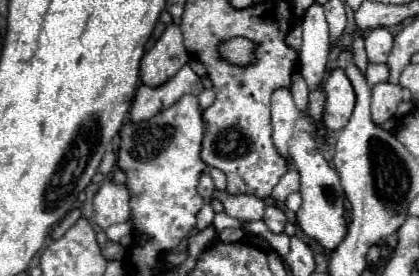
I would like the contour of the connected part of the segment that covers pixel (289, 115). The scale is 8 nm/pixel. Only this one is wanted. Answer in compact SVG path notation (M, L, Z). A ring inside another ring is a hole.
M276 90L272 94L272 140L278 150L278 154L288 160L290 164L290 154L288 154L288 142L290 136L294 134L294 122L300 116L300 112L294 106L292 94L288 90Z

